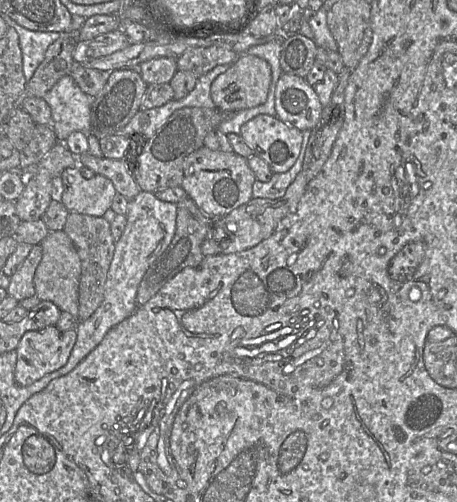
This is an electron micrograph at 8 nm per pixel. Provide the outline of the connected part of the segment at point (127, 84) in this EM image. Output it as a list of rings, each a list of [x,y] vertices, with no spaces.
[[[118,69],[108,74],[108,81],[102,91],[94,98],[91,111],[90,133],[98,139],[115,135],[141,109],[141,102],[147,84],[137,69]]]

